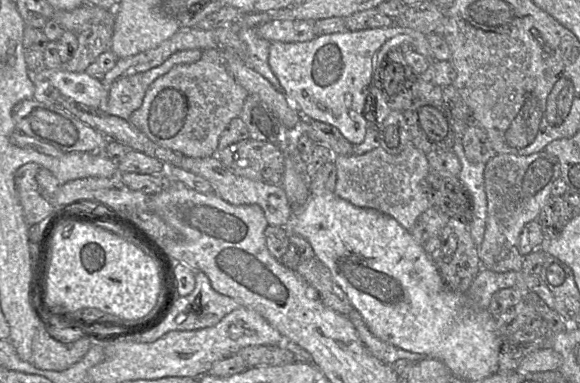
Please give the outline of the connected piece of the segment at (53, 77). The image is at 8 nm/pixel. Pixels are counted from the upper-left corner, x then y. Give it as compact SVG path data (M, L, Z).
M59 68L30 72L31 75L32 73L41 73L63 96L104 111L108 101L108 87L86 72L69 72Z

